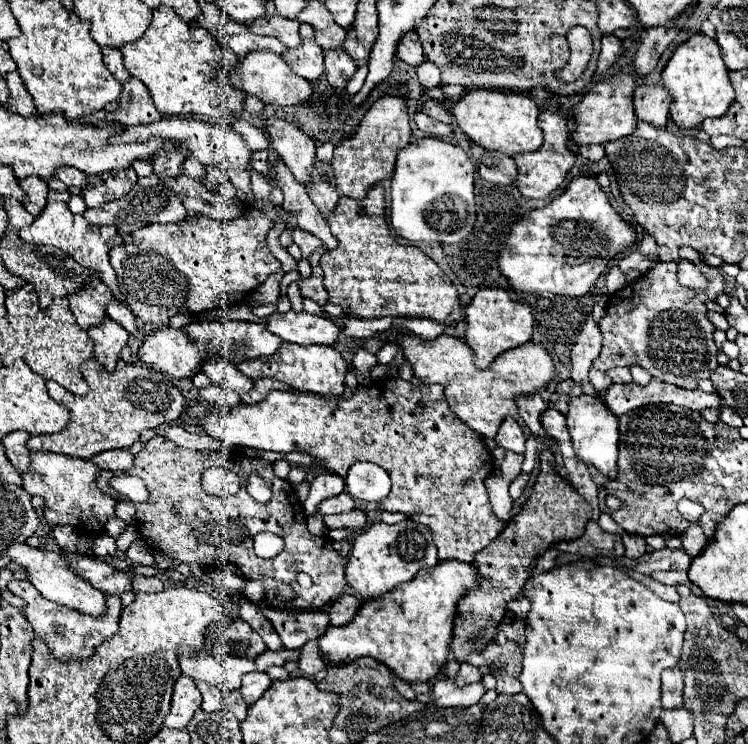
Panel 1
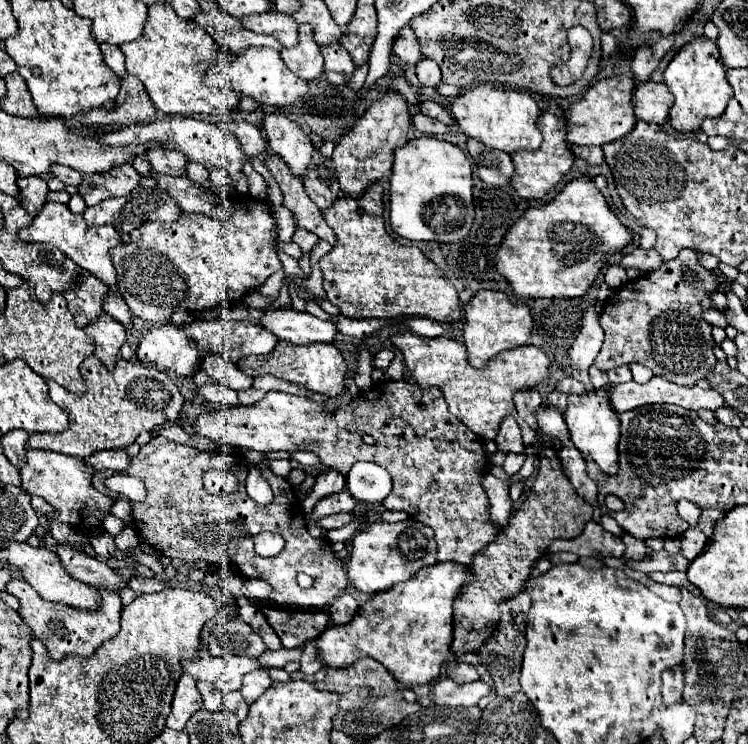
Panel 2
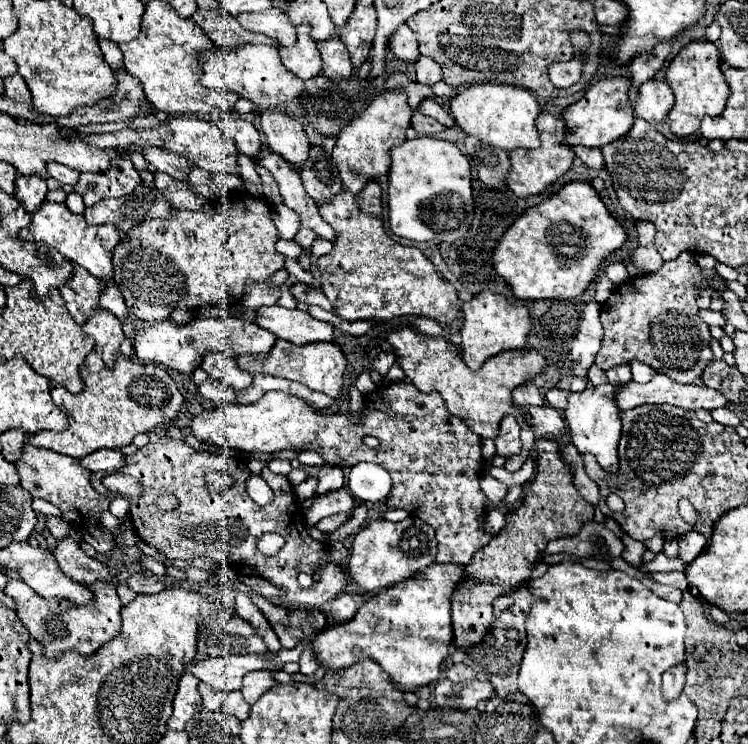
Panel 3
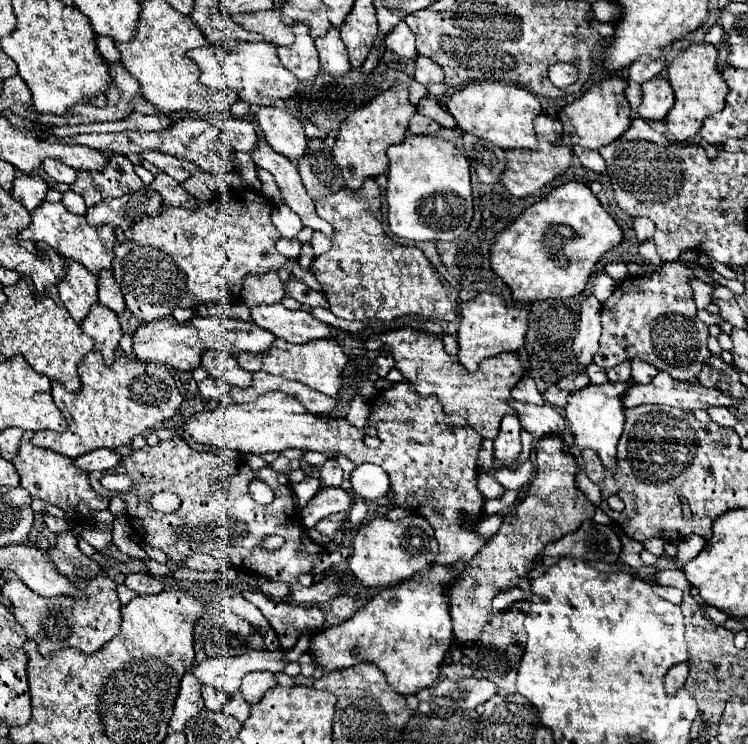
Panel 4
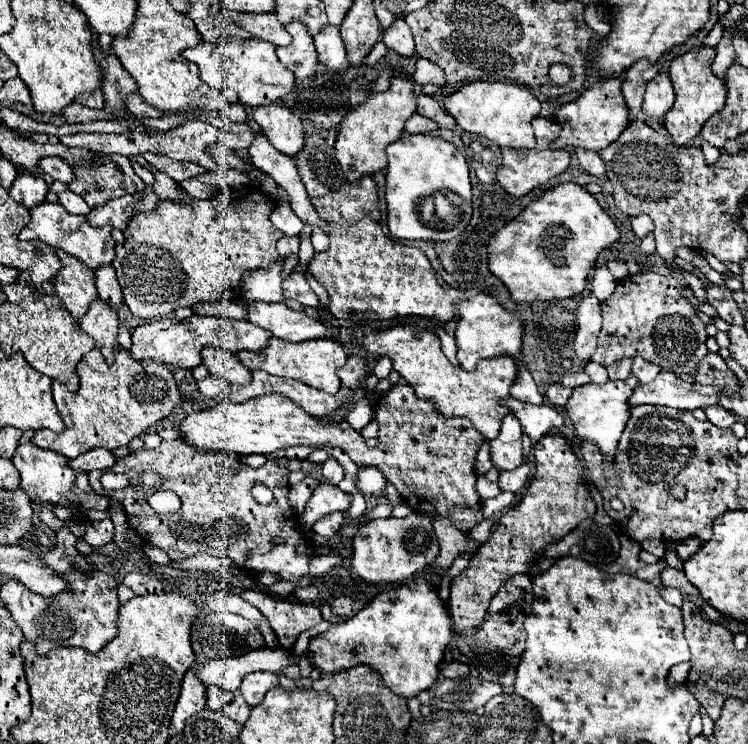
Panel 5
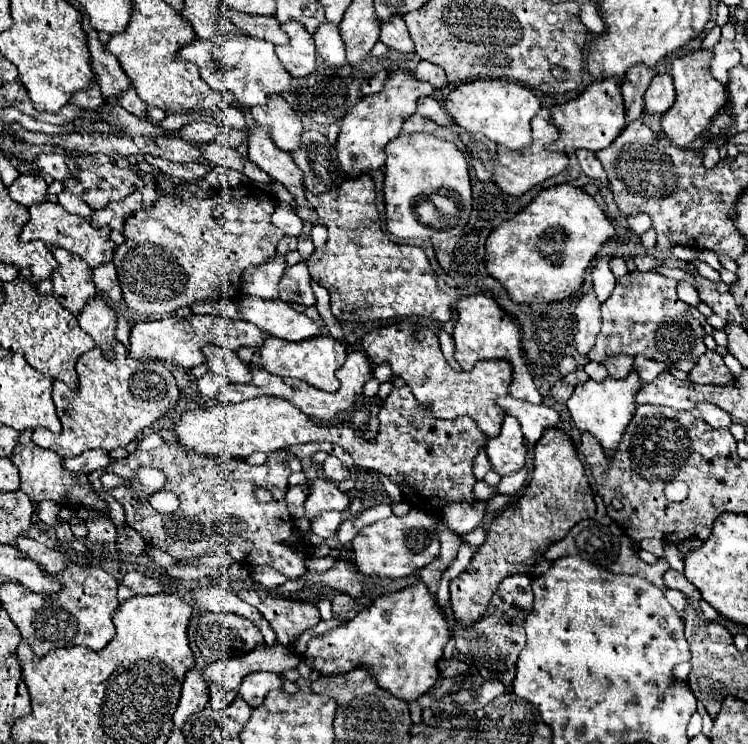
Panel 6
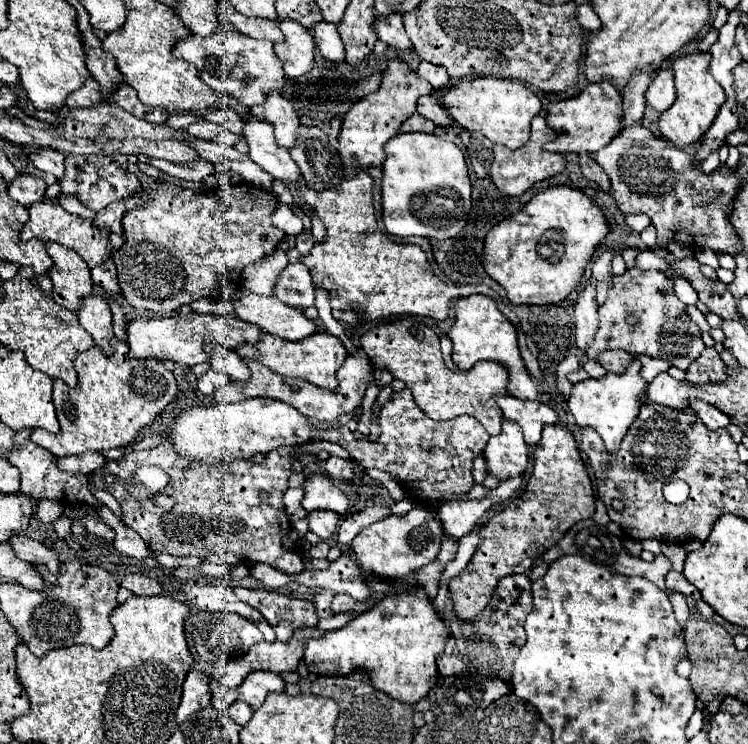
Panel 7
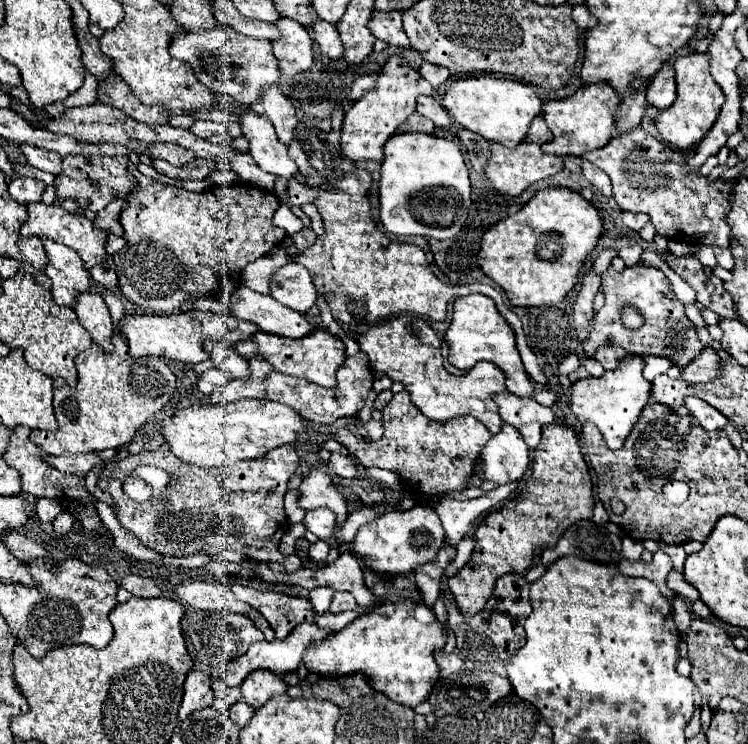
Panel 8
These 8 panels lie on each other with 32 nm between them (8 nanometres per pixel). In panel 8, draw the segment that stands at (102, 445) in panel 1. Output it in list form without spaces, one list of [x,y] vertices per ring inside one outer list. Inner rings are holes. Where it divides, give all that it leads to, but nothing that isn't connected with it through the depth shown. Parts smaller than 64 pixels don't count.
[[[116,334],[114,352],[106,354],[92,344],[76,360],[78,384],[70,388],[62,378],[54,378],[54,412],[58,430],[32,430],[30,442],[48,454],[82,454],[90,450],[108,450],[128,444],[136,430],[154,416],[174,394],[176,376],[164,358],[132,358],[124,336]]]

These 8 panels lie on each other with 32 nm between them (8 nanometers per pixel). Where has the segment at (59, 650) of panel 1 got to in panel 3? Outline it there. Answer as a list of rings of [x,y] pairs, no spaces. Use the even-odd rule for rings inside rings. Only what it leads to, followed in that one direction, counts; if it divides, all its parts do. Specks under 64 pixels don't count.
[[[10,580],[4,588],[4,594],[10,596],[16,602],[16,616],[20,618],[20,622],[28,628],[30,638],[38,640],[42,644],[44,656],[46,658],[56,658],[58,654],[66,652],[66,650],[74,650],[78,654],[94,654],[102,644],[106,644],[108,640],[112,640],[118,632],[120,632],[120,598],[116,594],[116,584],[112,582],[104,582],[98,580],[94,584],[88,586],[94,594],[94,598],[88,604],[74,604],[70,600],[60,600],[60,598],[52,598],[46,600],[38,594],[32,592],[32,588],[28,588],[28,584],[24,584],[22,580]]]

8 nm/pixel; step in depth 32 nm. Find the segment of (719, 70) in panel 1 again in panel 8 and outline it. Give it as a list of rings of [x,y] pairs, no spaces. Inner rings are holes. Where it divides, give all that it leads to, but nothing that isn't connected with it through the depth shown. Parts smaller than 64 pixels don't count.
[[[688,54],[682,58],[676,58],[676,84],[678,84],[678,98],[670,108],[664,108],[656,114],[656,128],[666,144],[670,144],[676,150],[686,150],[694,144],[698,144],[706,132],[714,126],[720,108],[724,104],[724,94],[720,92],[720,86],[712,80],[710,68],[708,68],[708,54]]]

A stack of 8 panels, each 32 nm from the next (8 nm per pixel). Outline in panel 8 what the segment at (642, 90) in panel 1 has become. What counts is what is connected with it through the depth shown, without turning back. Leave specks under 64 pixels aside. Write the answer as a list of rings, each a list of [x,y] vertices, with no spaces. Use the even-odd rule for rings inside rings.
[[[664,64],[662,70],[656,74],[656,78],[650,82],[646,90],[646,100],[658,110],[668,108],[676,100],[676,80],[672,64]]]

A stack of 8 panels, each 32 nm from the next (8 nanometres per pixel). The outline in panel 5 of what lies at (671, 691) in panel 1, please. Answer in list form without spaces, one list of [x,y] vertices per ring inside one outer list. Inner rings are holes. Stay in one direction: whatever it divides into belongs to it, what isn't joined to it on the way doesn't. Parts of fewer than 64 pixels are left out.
[[[682,662],[682,664],[676,664],[670,672],[670,684],[684,684],[686,678],[688,678],[688,672],[690,672],[690,662]]]

